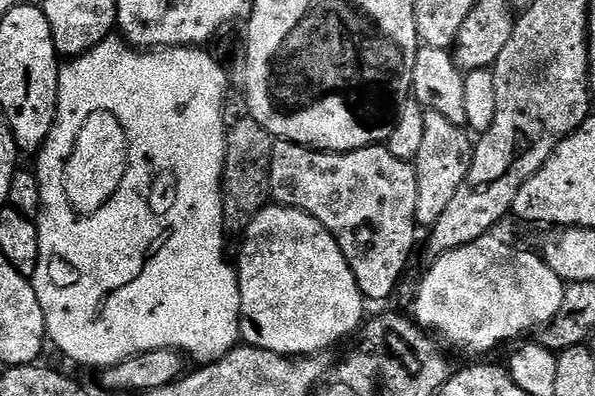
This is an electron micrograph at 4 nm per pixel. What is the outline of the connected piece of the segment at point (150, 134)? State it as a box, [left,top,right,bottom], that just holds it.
[32,38,242,370]

